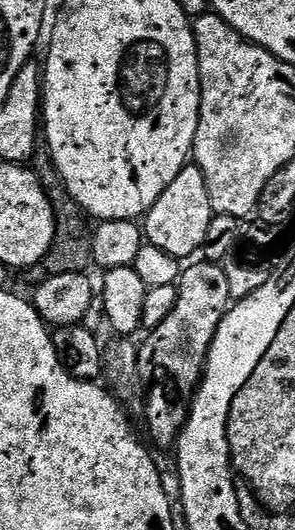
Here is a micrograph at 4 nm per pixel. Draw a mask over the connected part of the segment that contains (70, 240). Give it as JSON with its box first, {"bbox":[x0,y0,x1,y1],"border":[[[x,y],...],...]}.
{"bbox":[25,123,93,287],"border":[[[40,123],[36,129],[35,148],[30,162],[30,168],[40,181],[45,191],[45,196],[52,205],[55,221],[55,235],[53,245],[49,252],[36,265],[25,270],[29,286],[35,287],[48,281],[51,277],[58,277],[63,273],[85,272],[92,263],[91,237],[93,235],[87,213],[80,204],[68,193],[67,186],[56,169],[54,158],[51,153],[51,146],[48,142],[48,133],[45,124]]]}

